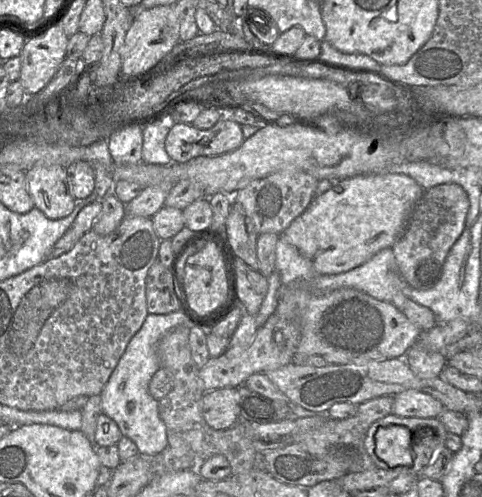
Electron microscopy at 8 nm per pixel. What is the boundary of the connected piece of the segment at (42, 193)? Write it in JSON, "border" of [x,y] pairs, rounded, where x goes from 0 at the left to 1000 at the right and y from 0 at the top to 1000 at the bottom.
{"border":[[[79,332],[52,346],[54,374],[71,416],[98,439],[116,443],[149,429],[160,402],[147,392],[137,338]]]}

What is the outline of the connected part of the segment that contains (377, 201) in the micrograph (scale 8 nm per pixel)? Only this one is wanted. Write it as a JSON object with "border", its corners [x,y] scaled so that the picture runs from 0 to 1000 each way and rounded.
{"border":[[[751,350],[695,362],[687,380],[654,394],[633,425],[589,463],[589,481],[643,521],[656,549],[703,551],[751,533],[788,503],[813,497],[832,473],[844,439],[880,380],[838,350]]]}

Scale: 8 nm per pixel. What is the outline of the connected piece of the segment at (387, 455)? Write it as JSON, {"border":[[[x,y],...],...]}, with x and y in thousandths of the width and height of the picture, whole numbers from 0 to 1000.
{"border":[[[809,855],[788,861],[780,871],[782,918],[801,930],[807,942],[853,940],[859,928],[857,889],[861,873],[834,855]]]}

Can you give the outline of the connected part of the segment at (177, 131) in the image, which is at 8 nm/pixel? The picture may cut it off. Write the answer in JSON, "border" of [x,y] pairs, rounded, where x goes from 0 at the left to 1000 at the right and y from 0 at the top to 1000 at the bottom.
{"border":[[[471,233],[440,258],[417,262],[386,247],[359,247],[342,302],[361,328],[386,328],[413,314],[452,314],[496,298],[506,284],[502,256]]]}

